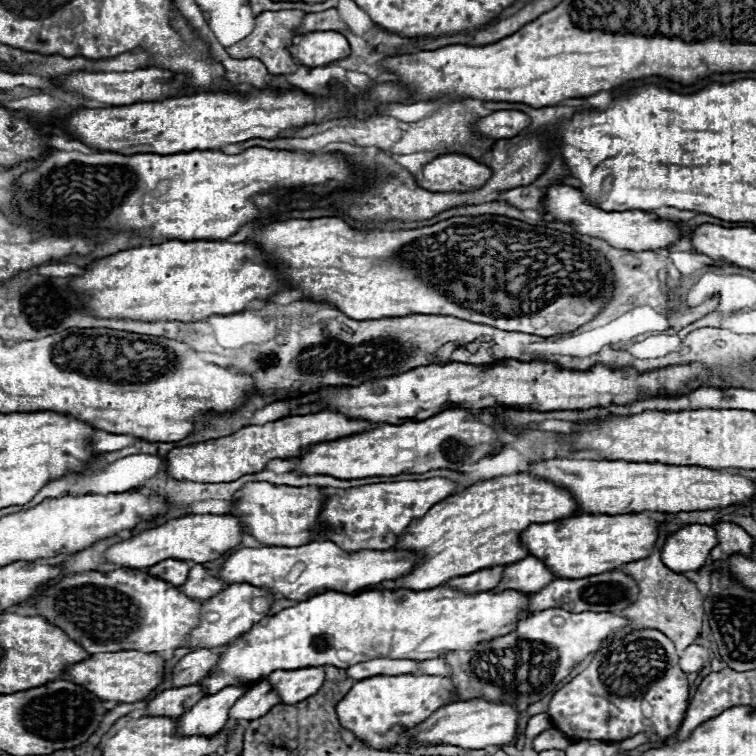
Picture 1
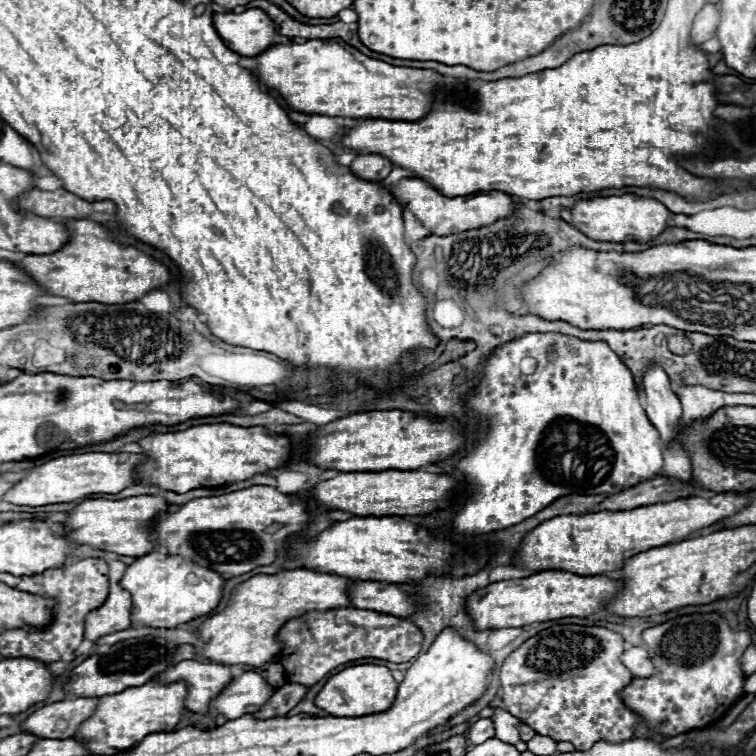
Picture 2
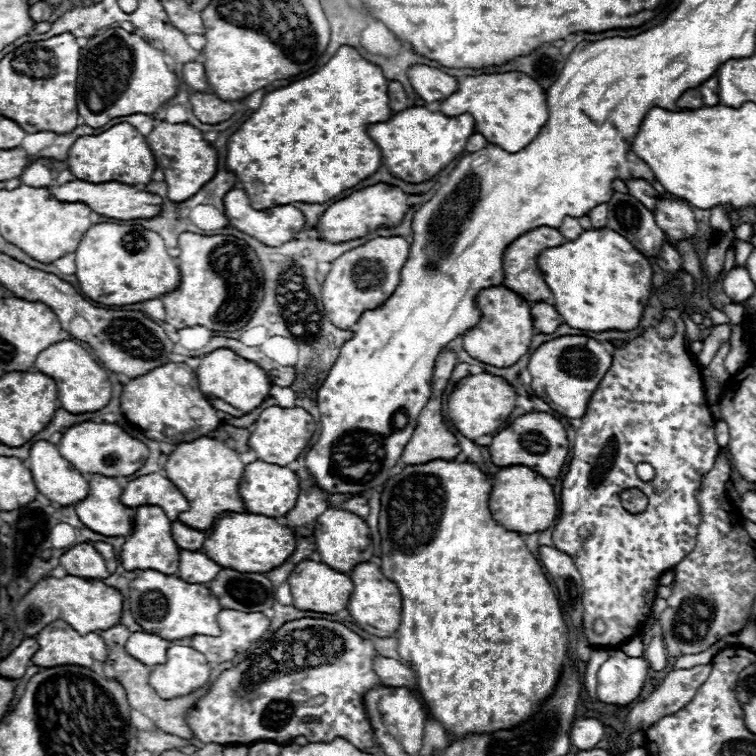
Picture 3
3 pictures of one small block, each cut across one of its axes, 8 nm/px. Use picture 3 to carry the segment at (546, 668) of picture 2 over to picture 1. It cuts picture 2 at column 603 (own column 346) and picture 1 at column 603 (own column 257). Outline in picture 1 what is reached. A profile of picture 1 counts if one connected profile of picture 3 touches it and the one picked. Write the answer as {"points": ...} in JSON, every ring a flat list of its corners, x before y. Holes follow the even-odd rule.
{"points":[[636,630,626,636,614,638,610,644,596,652,592,664,584,672,580,672,552,696,548,714,554,726,572,740,622,742,636,734,646,734,648,744,664,742,680,728,690,698,688,678,680,670,678,660,680,656,676,654,674,644,658,630]]}

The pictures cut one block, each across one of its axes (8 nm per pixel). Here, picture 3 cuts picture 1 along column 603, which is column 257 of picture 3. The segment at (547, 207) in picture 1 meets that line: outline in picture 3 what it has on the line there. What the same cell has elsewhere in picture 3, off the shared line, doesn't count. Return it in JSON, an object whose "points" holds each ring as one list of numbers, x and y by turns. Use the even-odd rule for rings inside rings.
{"points":[[232,188,232,192,228,192,228,196,224,196,224,214,226,214,230,226,234,226,240,232,250,234,252,238,260,240,266,246,282,246,282,244,290,242,304,228,304,214,296,206,288,204,288,206,276,206,270,210,254,210,246,192,236,190,236,188]]}

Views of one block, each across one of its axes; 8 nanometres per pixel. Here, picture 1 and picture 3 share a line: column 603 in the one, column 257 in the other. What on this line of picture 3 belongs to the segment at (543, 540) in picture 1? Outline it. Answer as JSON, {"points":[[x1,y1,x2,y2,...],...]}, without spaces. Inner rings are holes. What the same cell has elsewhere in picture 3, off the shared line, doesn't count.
{"points":[[228,512,220,516,210,530,202,552,222,568,236,568,238,572,270,572,278,568,296,550,296,536,288,526,280,526,274,518,266,518,250,512]]}

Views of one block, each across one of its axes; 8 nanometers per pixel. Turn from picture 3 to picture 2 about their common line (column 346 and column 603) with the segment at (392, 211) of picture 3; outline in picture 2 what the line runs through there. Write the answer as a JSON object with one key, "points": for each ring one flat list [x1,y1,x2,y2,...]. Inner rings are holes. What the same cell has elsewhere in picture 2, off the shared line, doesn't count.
{"points":[[636,194,580,200,576,202,576,206,570,208,570,212,572,212,572,224,592,240,622,240,622,242,652,240,668,228,668,218,670,218,670,210,664,204,660,204,654,198,644,198]]}

